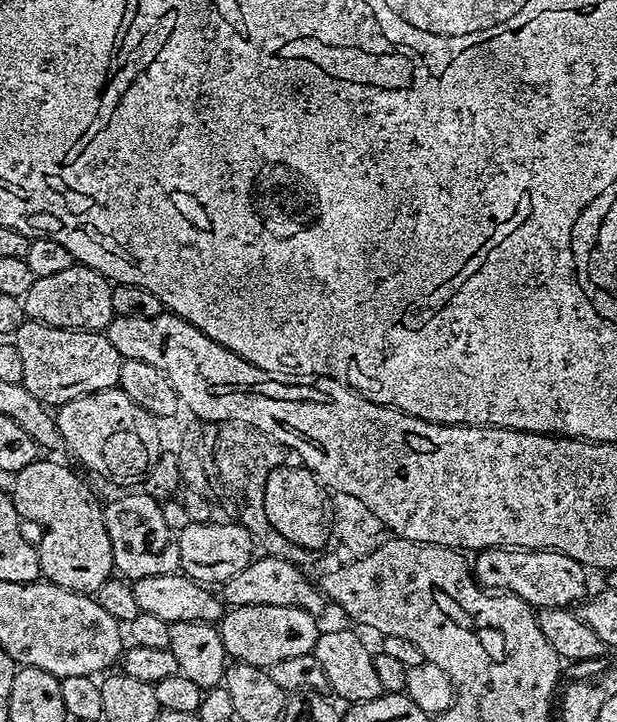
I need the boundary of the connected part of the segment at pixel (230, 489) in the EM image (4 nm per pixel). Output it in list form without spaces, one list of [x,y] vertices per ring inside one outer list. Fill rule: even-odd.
[[[224,422],[217,428],[220,429],[217,430],[216,437],[212,440],[210,464],[214,469],[215,479],[218,484],[218,479],[220,479],[220,484],[224,487],[224,492],[228,495],[233,510],[236,511],[235,519],[251,534],[253,541],[259,547],[260,544],[264,547],[263,555],[282,558],[286,562],[301,566],[309,566],[308,564],[314,563],[318,556],[317,549],[303,548],[298,546],[298,542],[290,542],[290,538],[285,538],[281,532],[274,530],[270,518],[266,518],[264,509],[266,478],[275,468],[281,467],[285,463],[284,445],[278,443],[274,437],[267,436],[265,432],[259,432],[251,424]],[[214,467],[216,467],[216,472]]]

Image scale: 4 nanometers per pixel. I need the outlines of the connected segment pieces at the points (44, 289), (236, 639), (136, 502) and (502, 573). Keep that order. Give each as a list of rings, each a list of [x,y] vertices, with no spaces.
[[[73,263],[70,270],[61,270],[46,278],[37,276],[34,286],[22,297],[24,315],[30,320],[41,320],[55,328],[85,328],[88,332],[107,329],[112,321],[112,284],[107,276],[88,268],[85,264]]]
[[[238,606],[229,607],[218,621],[220,637],[225,653],[233,661],[258,666],[267,669],[274,666],[274,662],[282,662],[282,658],[298,658],[298,654],[313,654],[316,651],[316,643],[322,631],[321,625],[316,625],[317,617],[305,608],[294,606]]]
[[[132,490],[129,496],[120,496],[109,504],[103,505],[106,534],[110,534],[110,550],[112,551],[112,567],[121,577],[129,581],[154,577],[154,575],[170,575],[180,572],[180,555],[178,554],[177,533],[166,526],[162,519],[161,501],[148,496],[143,490]]]
[[[482,548],[475,556],[474,575],[481,588],[521,596],[536,610],[579,605],[589,591],[585,565],[549,548]]]

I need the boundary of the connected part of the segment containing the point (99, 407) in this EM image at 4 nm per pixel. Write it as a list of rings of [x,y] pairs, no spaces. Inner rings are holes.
[[[119,386],[76,394],[65,400],[68,401],[54,412],[64,448],[72,451],[90,471],[112,484],[143,481],[161,454],[156,417],[142,410]]]

